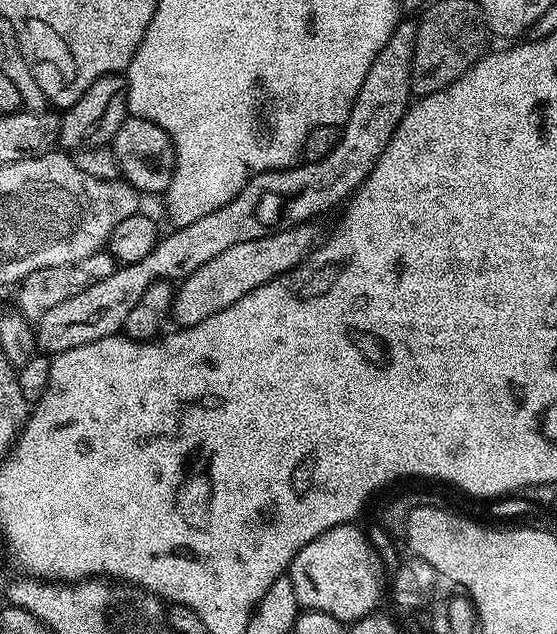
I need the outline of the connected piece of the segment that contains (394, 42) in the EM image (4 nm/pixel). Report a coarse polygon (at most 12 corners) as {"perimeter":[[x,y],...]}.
{"perimeter":[[418,20],[368,69],[320,162],[253,176],[36,321],[46,354],[117,336],[157,280],[337,209],[412,103]]}

